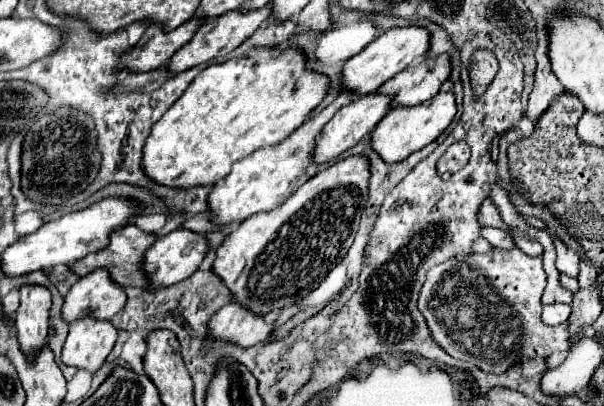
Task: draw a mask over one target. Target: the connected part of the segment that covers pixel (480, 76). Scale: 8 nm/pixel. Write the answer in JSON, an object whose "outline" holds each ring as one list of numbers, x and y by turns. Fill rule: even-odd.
{"outline":[[476,50,470,60,472,98,482,96,498,72,498,60,490,50]]}

